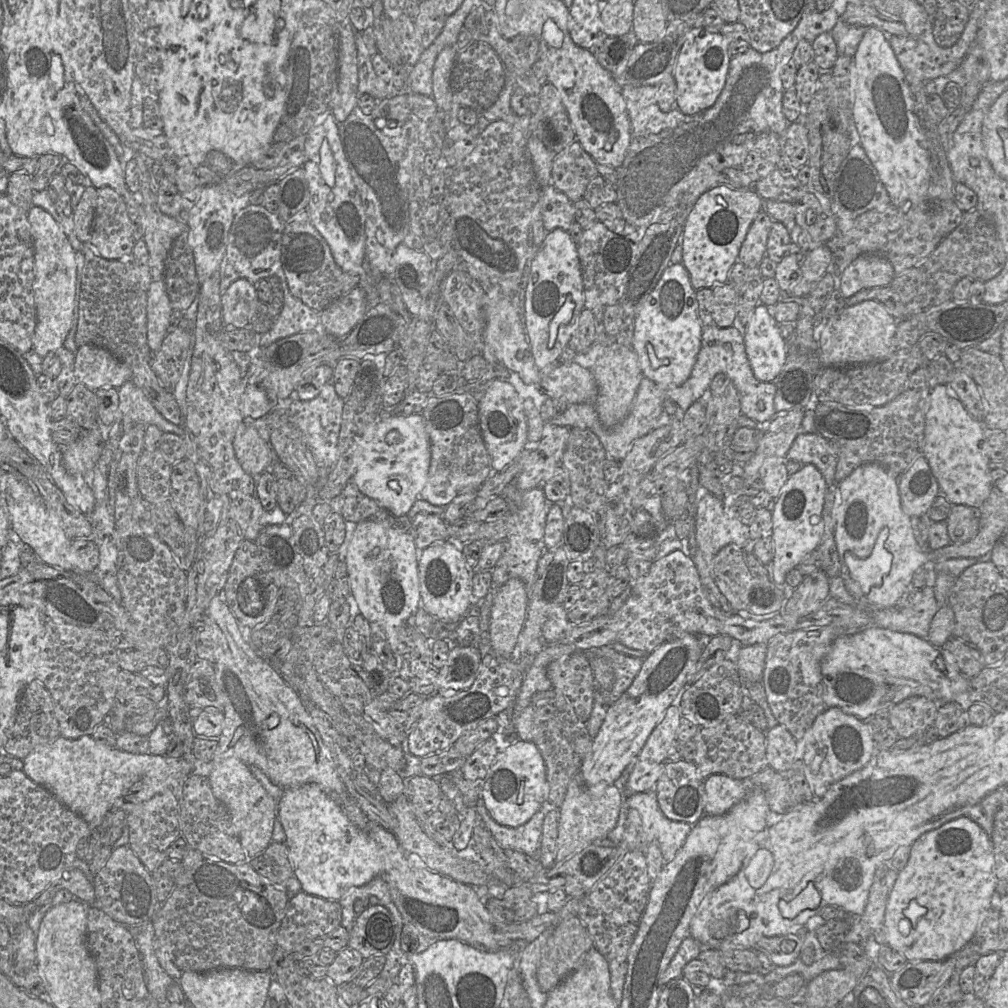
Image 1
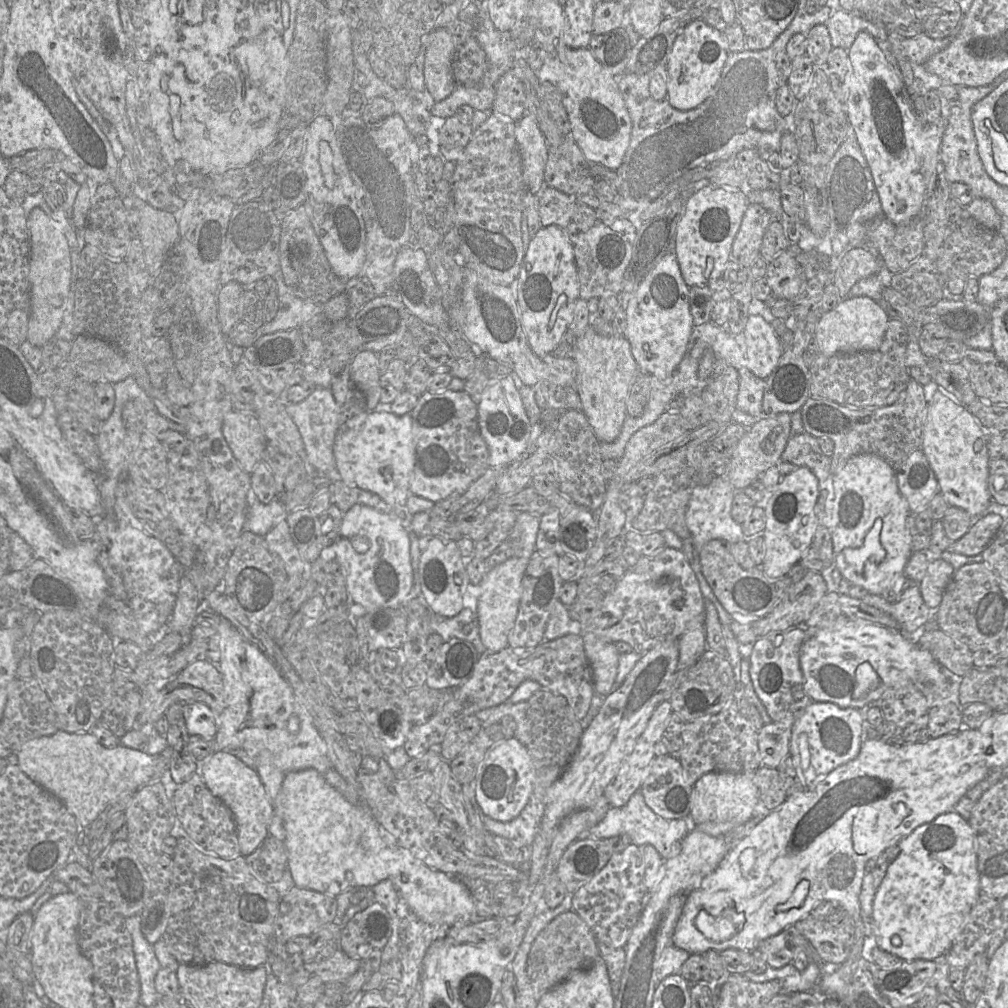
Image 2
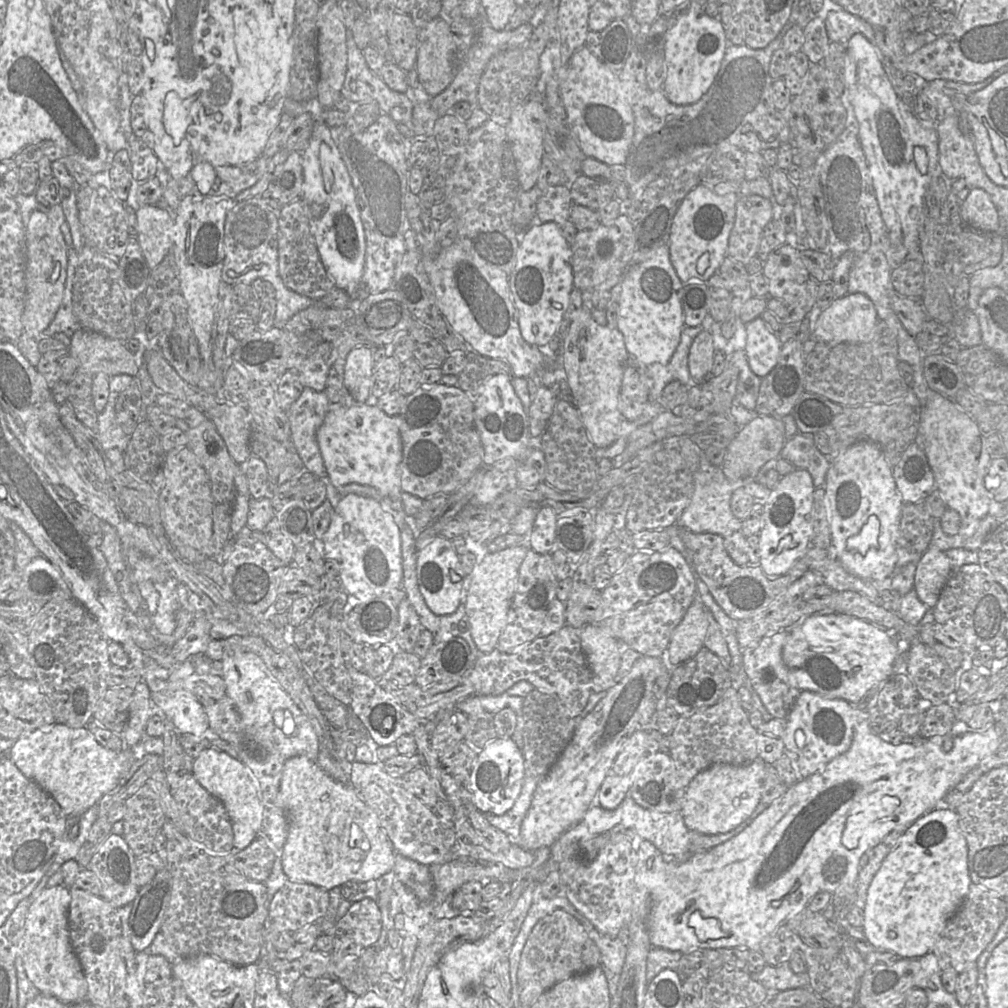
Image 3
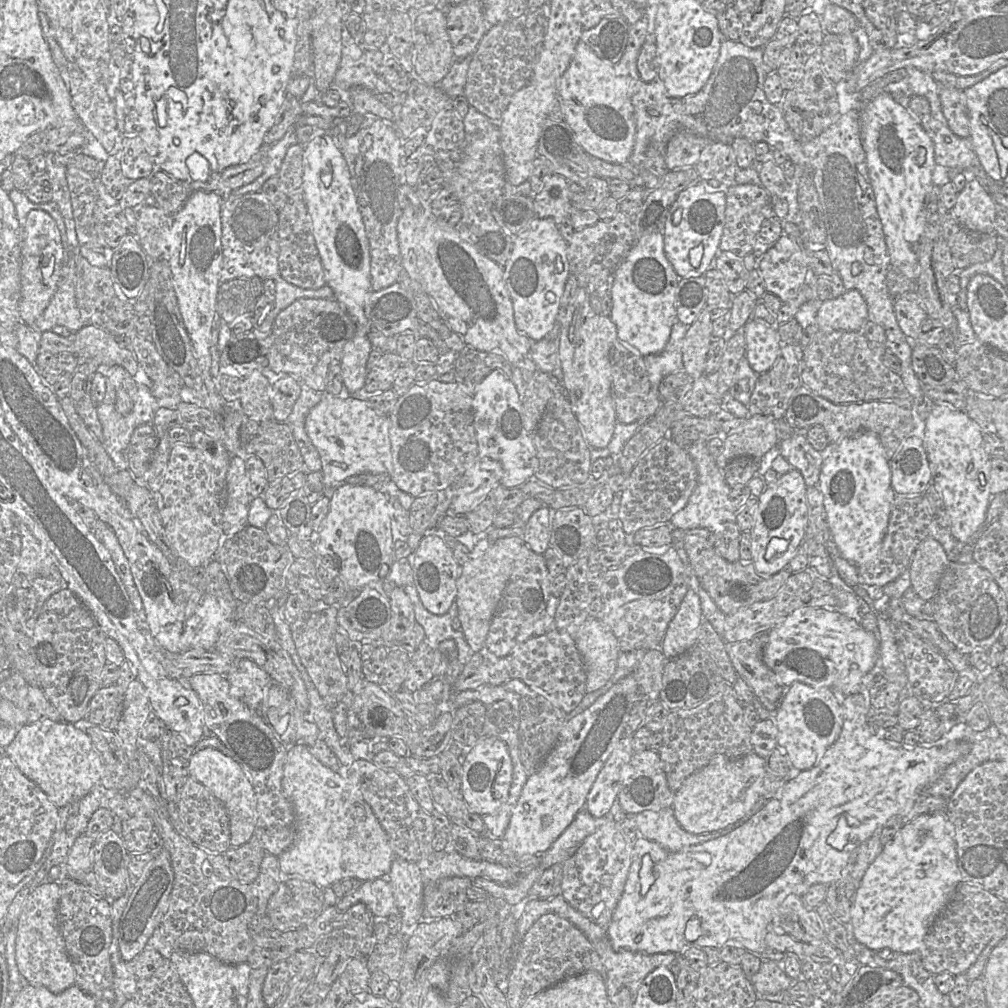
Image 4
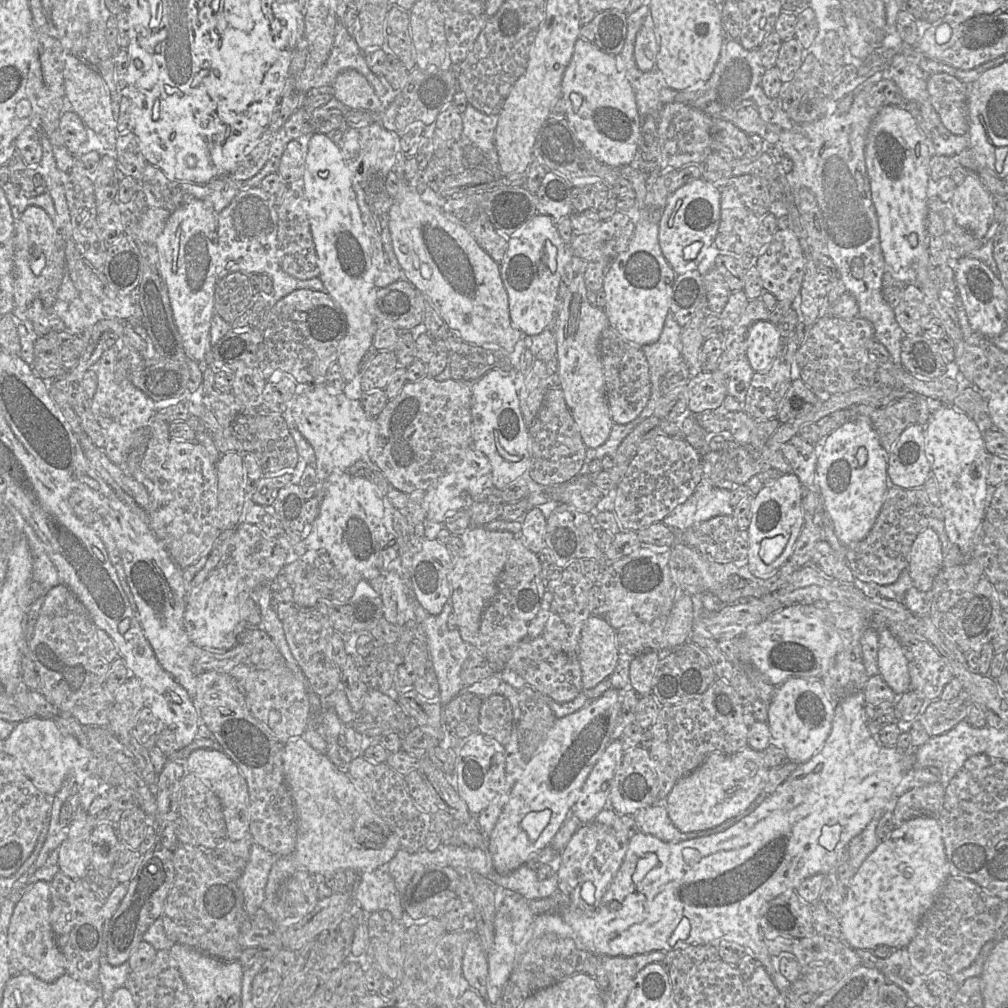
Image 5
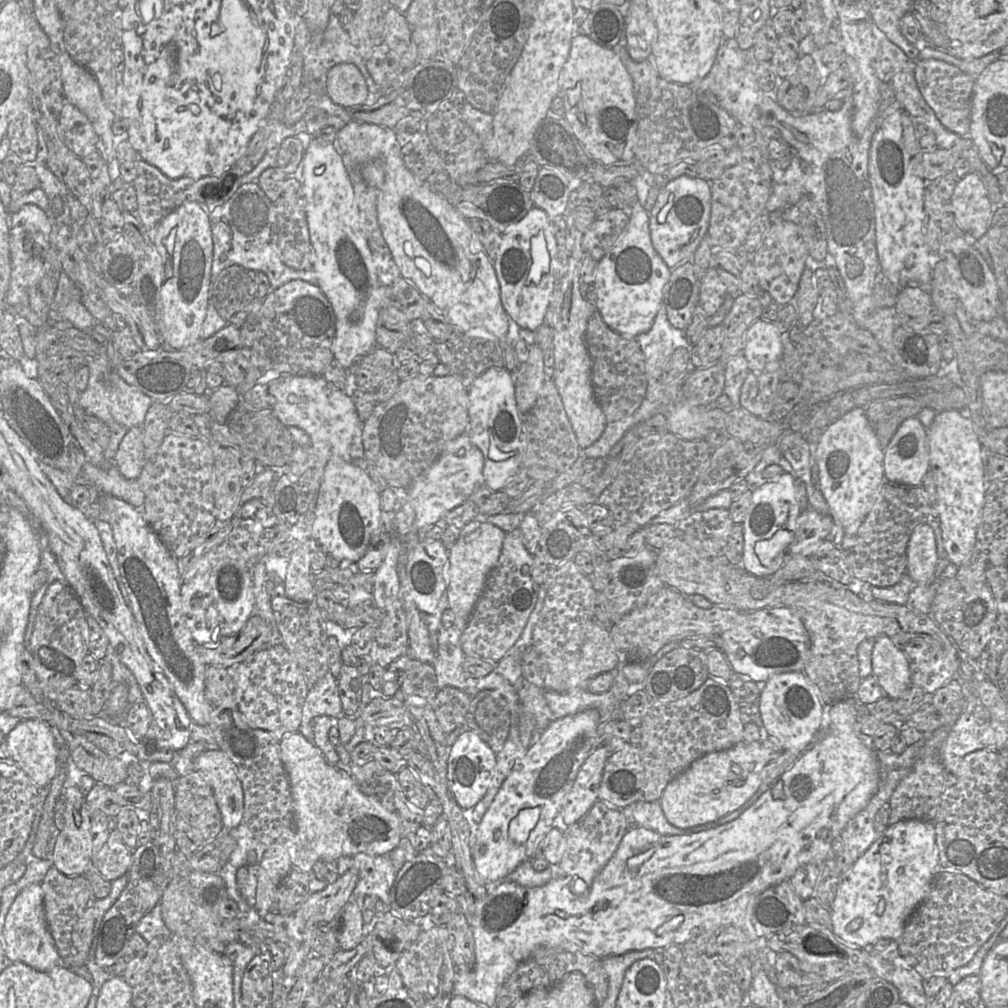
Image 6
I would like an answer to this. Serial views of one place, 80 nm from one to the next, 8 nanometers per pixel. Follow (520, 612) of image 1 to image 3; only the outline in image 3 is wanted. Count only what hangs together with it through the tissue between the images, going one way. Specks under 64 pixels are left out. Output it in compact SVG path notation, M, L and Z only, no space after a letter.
M515 545L504 550L488 553L466 576L465 609L472 638L483 653L490 653L497 647L501 632L507 624L508 612L513 601L520 566L527 554L527 546Z

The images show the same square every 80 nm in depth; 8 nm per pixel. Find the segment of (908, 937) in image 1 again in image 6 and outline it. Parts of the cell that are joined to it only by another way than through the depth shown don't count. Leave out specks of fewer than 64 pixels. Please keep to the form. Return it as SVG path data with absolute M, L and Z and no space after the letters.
M904 820L889 826L842 876L831 913L831 931L849 947L871 948L881 938L895 941L940 871L933 822Z

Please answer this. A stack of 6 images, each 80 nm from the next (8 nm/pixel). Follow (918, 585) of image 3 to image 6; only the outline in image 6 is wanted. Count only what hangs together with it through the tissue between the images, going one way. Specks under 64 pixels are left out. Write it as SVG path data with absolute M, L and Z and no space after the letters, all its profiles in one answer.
M927 523L917 526L907 548L907 573L917 584L926 584L933 579L937 562L933 528Z

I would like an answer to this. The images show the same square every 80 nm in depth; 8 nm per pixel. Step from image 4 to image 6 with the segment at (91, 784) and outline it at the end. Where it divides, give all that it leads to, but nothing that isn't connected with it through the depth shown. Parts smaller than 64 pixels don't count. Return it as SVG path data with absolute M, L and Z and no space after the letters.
M39 719L18 723L6 736L9 754L38 788L48 787L58 770L54 727Z

